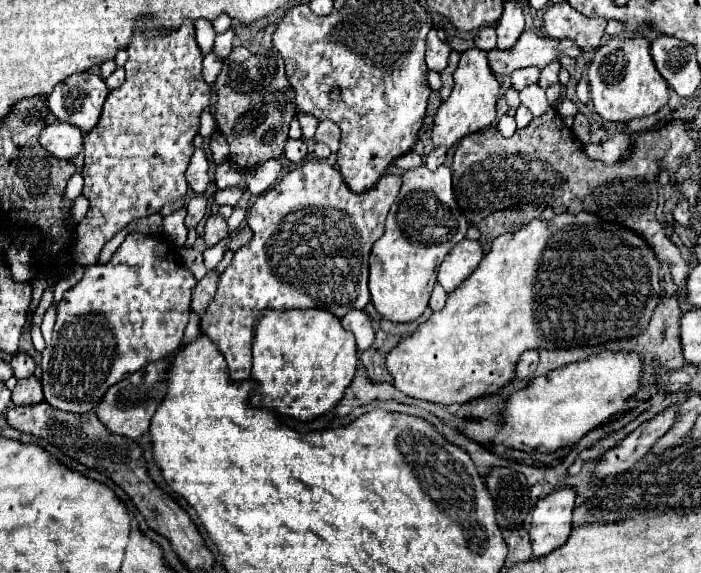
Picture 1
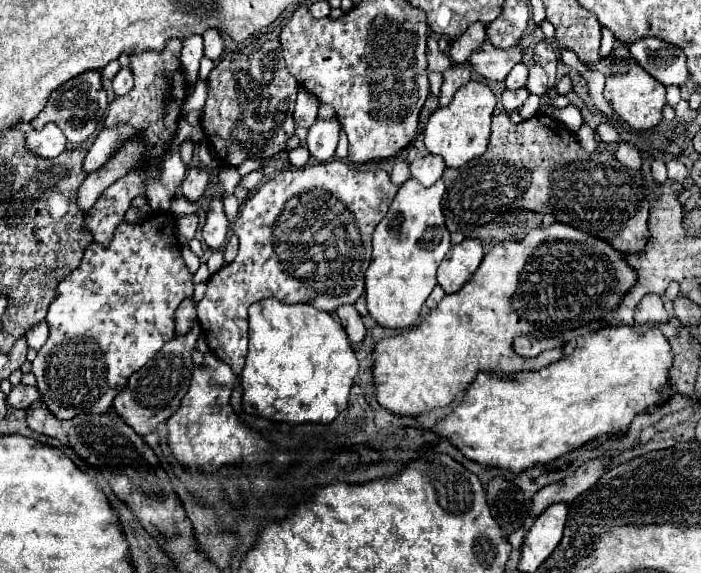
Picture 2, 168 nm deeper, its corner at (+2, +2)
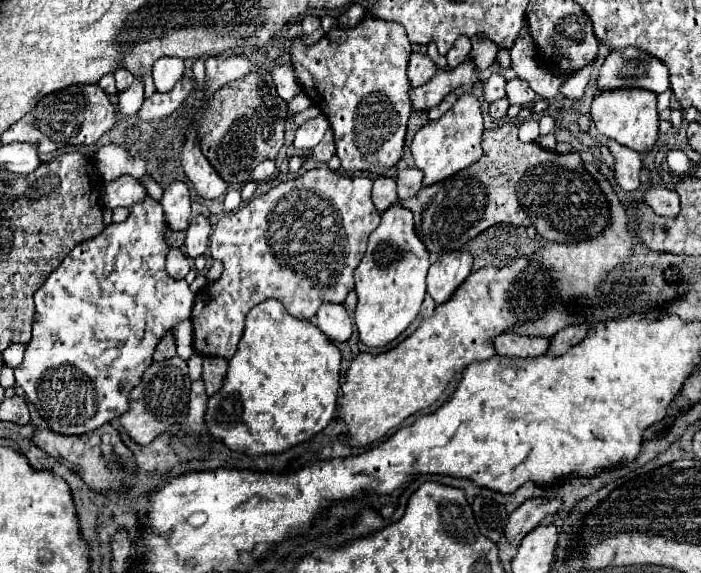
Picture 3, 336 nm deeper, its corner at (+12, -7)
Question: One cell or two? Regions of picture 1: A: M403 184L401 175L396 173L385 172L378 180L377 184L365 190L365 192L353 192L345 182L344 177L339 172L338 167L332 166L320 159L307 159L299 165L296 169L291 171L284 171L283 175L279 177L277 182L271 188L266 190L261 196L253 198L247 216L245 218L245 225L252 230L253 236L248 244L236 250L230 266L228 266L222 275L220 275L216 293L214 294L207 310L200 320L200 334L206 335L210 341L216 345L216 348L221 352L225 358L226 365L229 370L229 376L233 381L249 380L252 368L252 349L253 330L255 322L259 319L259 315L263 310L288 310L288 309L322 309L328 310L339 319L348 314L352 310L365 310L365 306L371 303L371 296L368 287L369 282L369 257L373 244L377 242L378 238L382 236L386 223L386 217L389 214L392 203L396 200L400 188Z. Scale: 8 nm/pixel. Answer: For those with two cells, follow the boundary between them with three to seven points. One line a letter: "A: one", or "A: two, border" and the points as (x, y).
A: one

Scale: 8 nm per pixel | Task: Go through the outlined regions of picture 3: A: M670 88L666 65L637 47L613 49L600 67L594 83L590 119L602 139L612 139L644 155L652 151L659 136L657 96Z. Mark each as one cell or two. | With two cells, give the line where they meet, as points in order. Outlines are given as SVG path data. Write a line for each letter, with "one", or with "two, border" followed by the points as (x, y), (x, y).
A: two, border (596, 95), (599, 92), (616, 91), (619, 88), (644, 88), (651, 90), (657, 95)

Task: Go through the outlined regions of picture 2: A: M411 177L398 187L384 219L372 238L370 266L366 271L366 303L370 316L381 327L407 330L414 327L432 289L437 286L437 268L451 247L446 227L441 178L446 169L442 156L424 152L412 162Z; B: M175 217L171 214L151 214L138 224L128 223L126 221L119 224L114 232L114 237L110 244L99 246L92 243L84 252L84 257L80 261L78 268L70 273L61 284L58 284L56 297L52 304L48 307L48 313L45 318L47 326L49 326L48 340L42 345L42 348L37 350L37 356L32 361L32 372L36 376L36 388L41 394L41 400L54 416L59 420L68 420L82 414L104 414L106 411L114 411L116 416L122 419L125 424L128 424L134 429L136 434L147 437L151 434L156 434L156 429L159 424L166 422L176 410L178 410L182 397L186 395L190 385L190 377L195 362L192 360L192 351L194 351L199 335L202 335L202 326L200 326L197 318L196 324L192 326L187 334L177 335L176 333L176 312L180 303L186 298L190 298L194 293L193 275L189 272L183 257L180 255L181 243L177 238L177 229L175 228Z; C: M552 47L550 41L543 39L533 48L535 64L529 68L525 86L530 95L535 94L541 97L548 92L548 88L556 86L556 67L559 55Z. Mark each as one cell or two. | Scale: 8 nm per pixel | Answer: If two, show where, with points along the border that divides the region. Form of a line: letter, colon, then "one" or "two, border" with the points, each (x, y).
A: two, border (411, 177), (427, 186), (440, 177)
B: two, border (177, 335), (172, 337), (126, 380), (126, 383), (113, 398), (110, 406), (111, 410)
C: two, border (535, 63), (545, 72), (547, 77), (546, 85), (548, 87)

